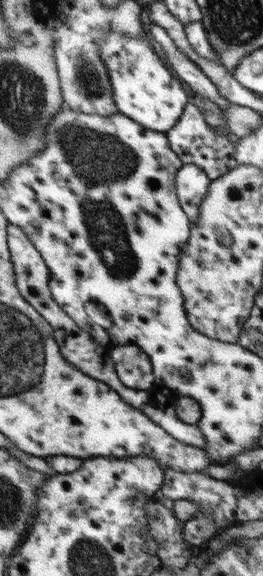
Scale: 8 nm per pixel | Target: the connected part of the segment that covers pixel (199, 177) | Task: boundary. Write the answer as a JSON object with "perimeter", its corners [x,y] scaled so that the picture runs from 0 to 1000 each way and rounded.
{"perimeter":[[[700,281],[669,299],[665,333],[700,370],[730,387],[753,384],[760,356],[783,342],[798,318],[802,311],[779,295],[734,283]]]}

